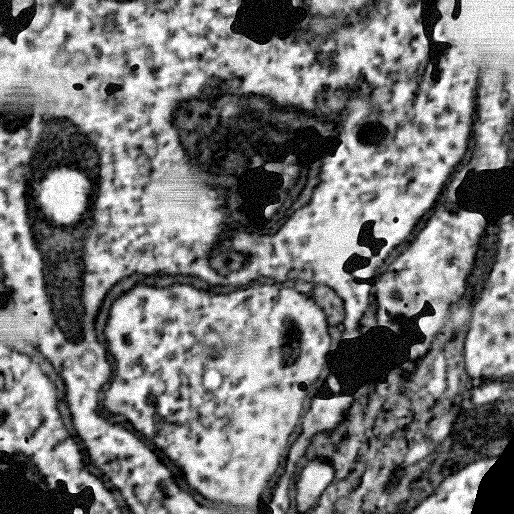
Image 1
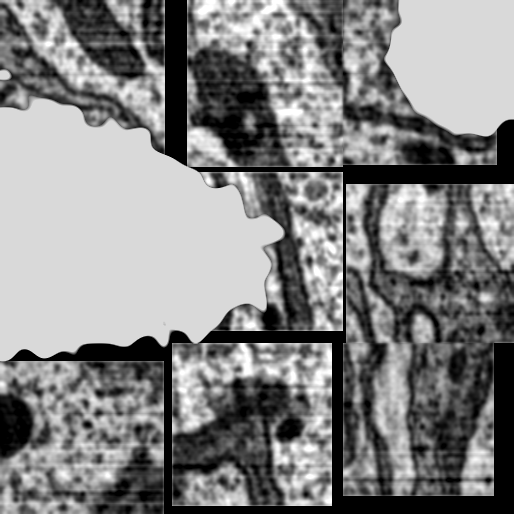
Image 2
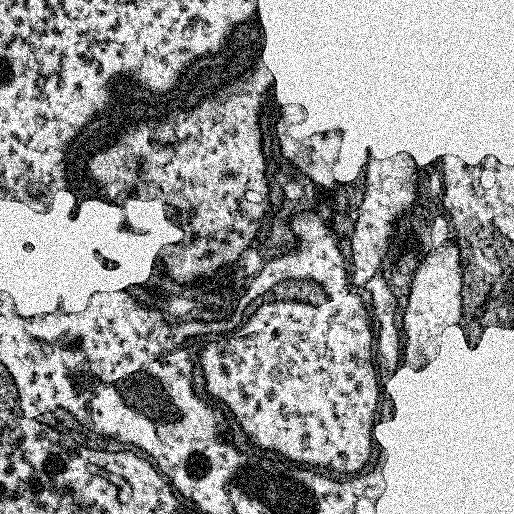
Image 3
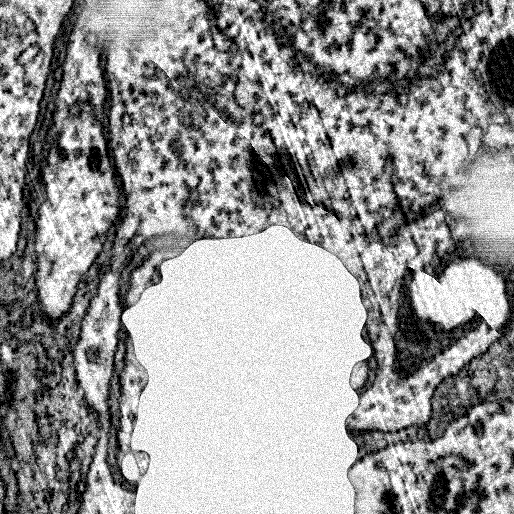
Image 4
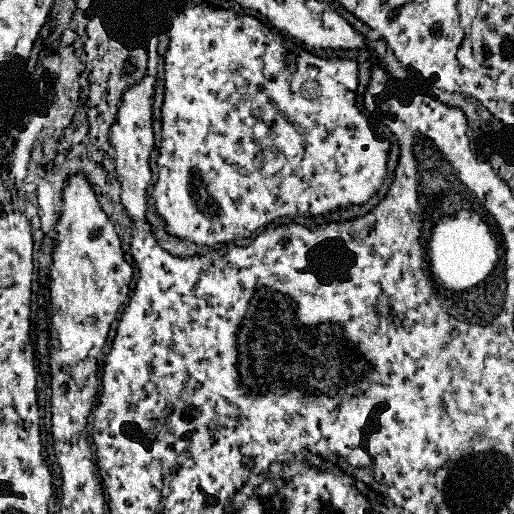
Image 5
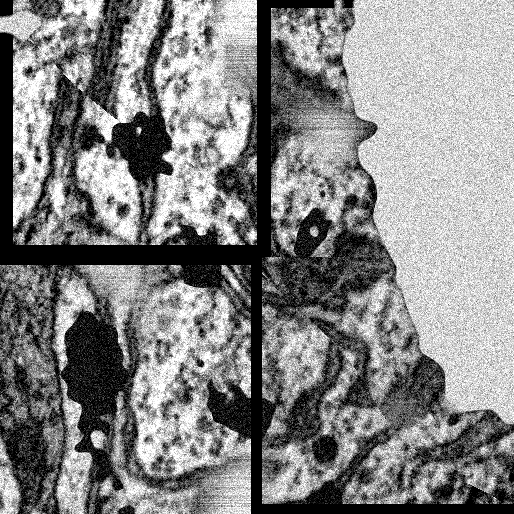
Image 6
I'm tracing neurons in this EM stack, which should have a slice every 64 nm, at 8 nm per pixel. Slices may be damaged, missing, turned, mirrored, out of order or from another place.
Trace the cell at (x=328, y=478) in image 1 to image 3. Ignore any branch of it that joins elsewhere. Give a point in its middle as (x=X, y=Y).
(x=432, y=317)

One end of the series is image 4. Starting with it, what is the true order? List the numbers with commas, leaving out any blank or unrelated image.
4, 5, 1, 2, 6, 3

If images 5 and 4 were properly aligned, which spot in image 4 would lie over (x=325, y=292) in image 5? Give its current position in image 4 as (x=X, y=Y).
(x=317, y=224)

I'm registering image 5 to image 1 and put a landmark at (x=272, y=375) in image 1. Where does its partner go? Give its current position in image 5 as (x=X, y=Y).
(x=205, y=151)

